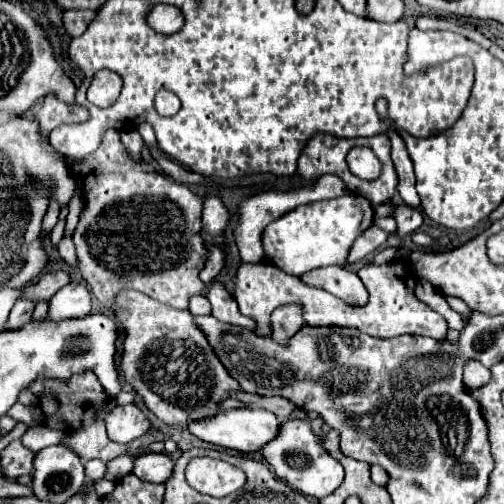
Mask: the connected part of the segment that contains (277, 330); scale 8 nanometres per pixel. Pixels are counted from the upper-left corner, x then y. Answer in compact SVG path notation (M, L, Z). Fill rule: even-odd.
M284 305L272 313L272 329L276 337L276 343L288 345L290 337L304 325L302 315L300 315L300 305Z

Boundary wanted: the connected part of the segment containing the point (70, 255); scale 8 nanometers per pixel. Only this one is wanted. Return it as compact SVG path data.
M62 237L62 239L60 239L60 243L58 243L58 253L60 253L60 257L62 257L68 265L76 267L76 253L74 253L74 243L72 243L70 237Z

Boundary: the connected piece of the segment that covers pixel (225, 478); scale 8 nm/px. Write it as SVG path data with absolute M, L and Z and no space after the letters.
M210 457L192 459L188 463L186 477L188 477L188 483L196 491L212 495L212 497L224 497L228 493L234 493L246 481L242 469L220 459L210 459Z

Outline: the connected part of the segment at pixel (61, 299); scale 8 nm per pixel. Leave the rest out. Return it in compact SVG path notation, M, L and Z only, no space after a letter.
M68 283L50 299L48 319L62 321L62 319L76 319L88 315L92 309L90 289L82 283Z

